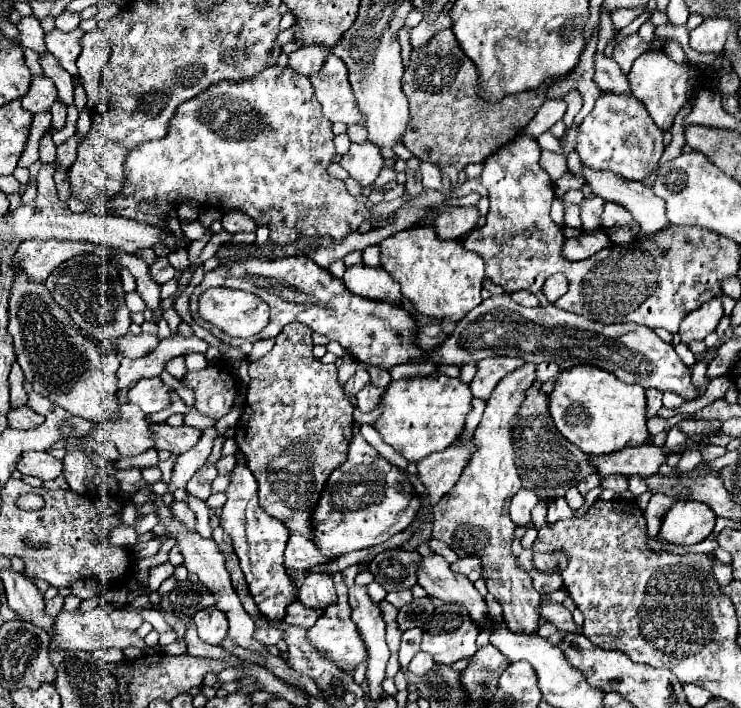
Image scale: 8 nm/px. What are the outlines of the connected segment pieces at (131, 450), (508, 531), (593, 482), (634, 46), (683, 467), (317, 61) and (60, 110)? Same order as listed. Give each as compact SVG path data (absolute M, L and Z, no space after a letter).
M122 404L118 408L118 418L98 424L92 438L96 442L112 440L122 456L138 456L154 448L154 436L148 418L134 404Z
M524 364L522 368L514 370L514 374L498 382L486 402L482 420L474 430L474 444L478 446L476 454L464 468L454 488L432 508L432 536L448 544L458 556L478 556L482 560L482 578L486 588L500 602L504 620L510 622L514 630L530 630L530 634L536 634L538 630L540 594L534 590L530 574L516 564L516 556L510 548L516 524L508 516L508 504L522 488L518 470L514 466L510 422L522 404L524 392L534 384L534 380L536 366Z
M590 474L586 478L583 478L576 484L576 488L582 497L585 497L586 494L593 488L600 485L601 478L598 474Z
M634 32L634 34L626 36L622 42L616 44L612 58L618 62L618 66L622 68L622 72L628 74L630 68L632 68L632 64L634 64L634 60L636 60L640 54L648 52L650 46L652 46L652 42L644 42L644 40L638 36L638 32Z
M686 450L680 458L680 464L678 464L678 470L680 472L686 472L686 470L692 470L694 466L698 466L702 462L702 456L698 450Z
M308 46L308 48L300 48L296 52L292 52L288 56L288 66L298 72L298 74L304 74L304 76L314 76L318 74L318 70L322 68L326 56L330 52L328 50L322 50L320 46Z
M56 102L52 106L52 128L54 130L62 130L66 124L66 106L62 106L60 102Z

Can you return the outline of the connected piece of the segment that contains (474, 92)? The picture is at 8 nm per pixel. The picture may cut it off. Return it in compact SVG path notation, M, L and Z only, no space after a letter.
M440 30L430 42L420 48L412 50L410 66L404 70L402 88L410 102L410 122L404 132L404 146L418 156L422 162L436 164L444 174L450 176L452 184L458 182L458 172L472 162L484 162L490 154L510 142L516 134L524 130L524 126L534 118L542 102L546 100L546 90L558 78L548 78L542 86L534 90L524 90L520 94L508 94L500 102L488 102L478 96L478 68L476 64L464 54L452 30Z

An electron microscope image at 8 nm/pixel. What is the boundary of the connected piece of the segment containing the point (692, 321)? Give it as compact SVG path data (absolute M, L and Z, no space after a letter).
M712 298L706 304L702 304L698 310L690 312L680 324L682 342L702 340L710 332L714 332L718 322L720 322L720 318L722 318L722 314L724 314L724 308L722 308L720 298Z

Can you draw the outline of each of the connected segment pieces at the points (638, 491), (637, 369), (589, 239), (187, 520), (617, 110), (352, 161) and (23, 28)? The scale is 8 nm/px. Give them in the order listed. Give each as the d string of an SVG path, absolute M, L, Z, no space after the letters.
M638 475L630 476L628 479L628 488L633 493L635 498L646 492L647 486L643 482L642 477Z
M508 294L490 296L478 308L470 310L454 328L452 336L438 348L428 352L428 360L442 364L468 364L492 356L516 356L526 362L556 362L560 370L570 370L578 364L598 366L612 372L626 384L640 384L642 388L658 388L660 392L674 392L684 400L696 400L698 388L692 384L692 370L682 364L672 344L666 344L654 330L638 324L610 324L602 326L578 314L558 310L556 306L524 308Z
M594 230L594 232L580 232L576 238L568 238L562 248L562 256L566 260L584 260L600 252L602 248L608 246L608 236L604 230Z
M174 502L174 504L172 504L172 512L174 512L174 516L176 516L190 532L196 532L196 516L194 516L194 512L188 508L186 502Z
M602 92L594 110L578 128L576 152L582 164L594 170L612 170L630 180L642 180L658 166L664 152L664 132L654 124L646 106L632 94Z
M370 142L352 144L348 154L342 156L340 166L350 174L350 178L360 182L360 186L370 186L384 168L384 158L380 156L378 146Z
M34 16L22 18L22 22L18 24L20 30L20 40L24 46L32 48L38 54L46 54L46 44L44 44L44 30L40 26L40 22Z

